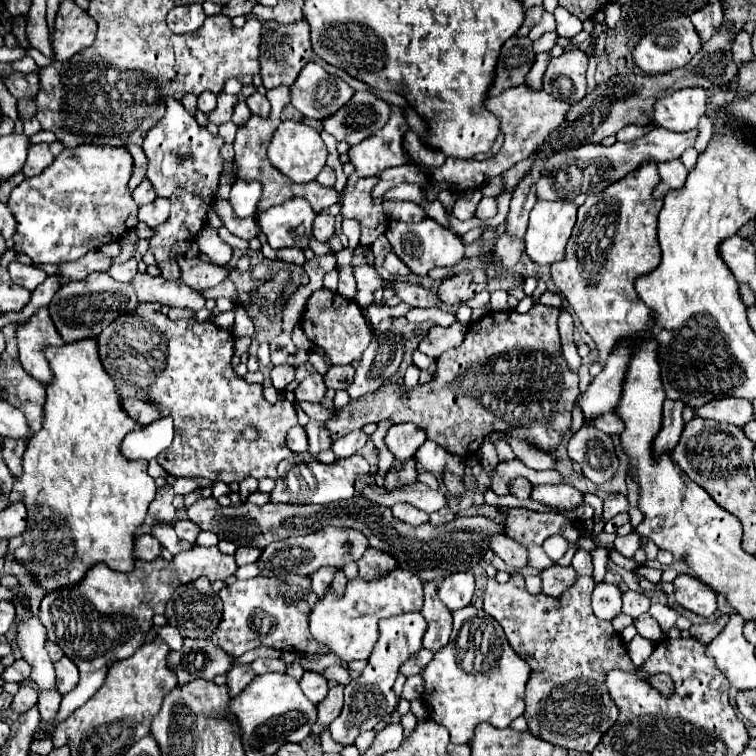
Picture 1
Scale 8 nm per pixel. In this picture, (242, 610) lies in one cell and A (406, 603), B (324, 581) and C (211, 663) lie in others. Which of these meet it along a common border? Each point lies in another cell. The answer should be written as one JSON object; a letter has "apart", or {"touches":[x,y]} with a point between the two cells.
{"A":{"touches":[311,632]},"B":{"touches":[311,587]},"C":{"touches":[221,648]}}

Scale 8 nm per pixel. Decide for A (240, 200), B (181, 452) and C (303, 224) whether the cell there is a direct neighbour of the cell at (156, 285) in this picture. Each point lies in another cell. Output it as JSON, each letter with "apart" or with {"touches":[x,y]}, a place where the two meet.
{"A":"apart","B":{"touches":[151,301]},"C":"apart"}

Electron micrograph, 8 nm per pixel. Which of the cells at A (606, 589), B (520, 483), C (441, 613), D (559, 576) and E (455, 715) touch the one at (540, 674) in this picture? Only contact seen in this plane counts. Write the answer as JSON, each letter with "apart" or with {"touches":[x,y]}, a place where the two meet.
{"A":{"touches":[593,611]},"B":"apart","C":"apart","D":{"touches":[562,592]},"E":{"touches":[515,652]}}

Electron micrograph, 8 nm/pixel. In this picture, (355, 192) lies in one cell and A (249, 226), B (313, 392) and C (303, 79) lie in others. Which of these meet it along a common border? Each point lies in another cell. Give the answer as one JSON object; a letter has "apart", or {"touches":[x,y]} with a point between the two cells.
{"A":"apart","B":"apart","C":"apart"}

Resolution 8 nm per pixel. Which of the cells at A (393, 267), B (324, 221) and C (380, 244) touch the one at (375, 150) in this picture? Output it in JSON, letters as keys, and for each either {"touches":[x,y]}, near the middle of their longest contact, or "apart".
{"A":"apart","B":"apart","C":"apart"}

